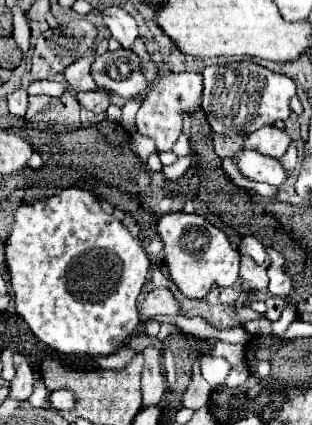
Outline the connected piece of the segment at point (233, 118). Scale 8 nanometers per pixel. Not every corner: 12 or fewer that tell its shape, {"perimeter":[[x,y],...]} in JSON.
{"perimeter":[[251,60],[203,70],[223,136],[287,120],[295,82]]}

